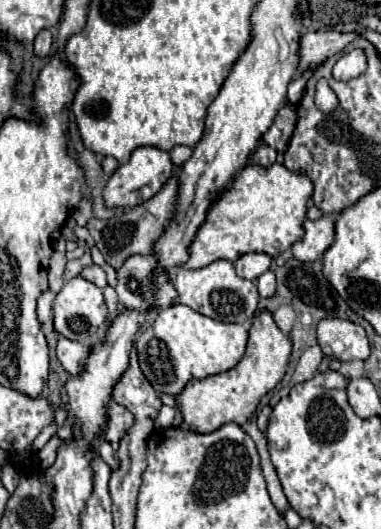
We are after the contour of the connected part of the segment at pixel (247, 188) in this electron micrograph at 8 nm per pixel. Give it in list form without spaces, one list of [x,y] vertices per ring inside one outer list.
[[[248,164],[236,176],[234,186],[208,210],[208,218],[190,246],[190,260],[184,268],[204,268],[214,260],[236,262],[238,256],[248,252],[264,252],[268,256],[286,252],[304,234],[302,224],[312,190],[312,180],[304,172],[292,172],[284,164],[272,164],[268,168]]]

